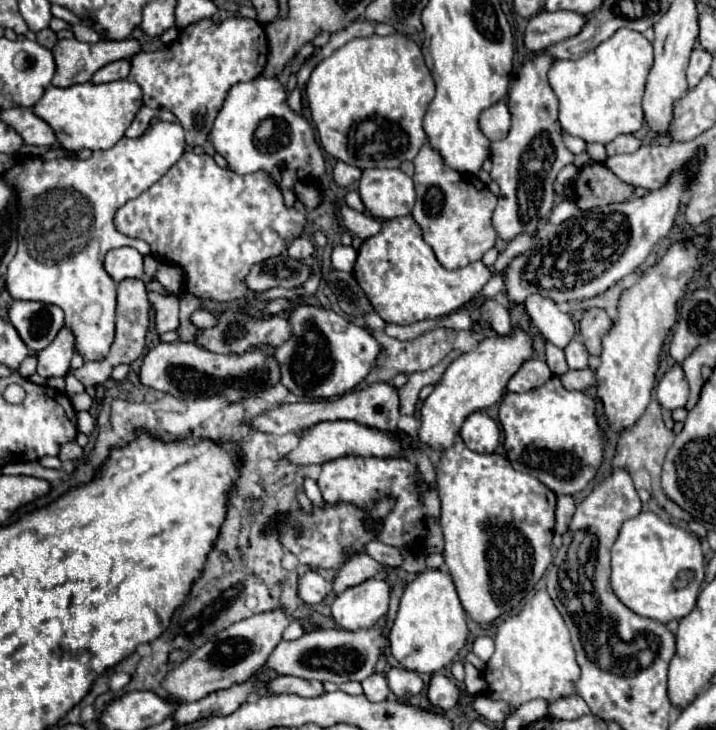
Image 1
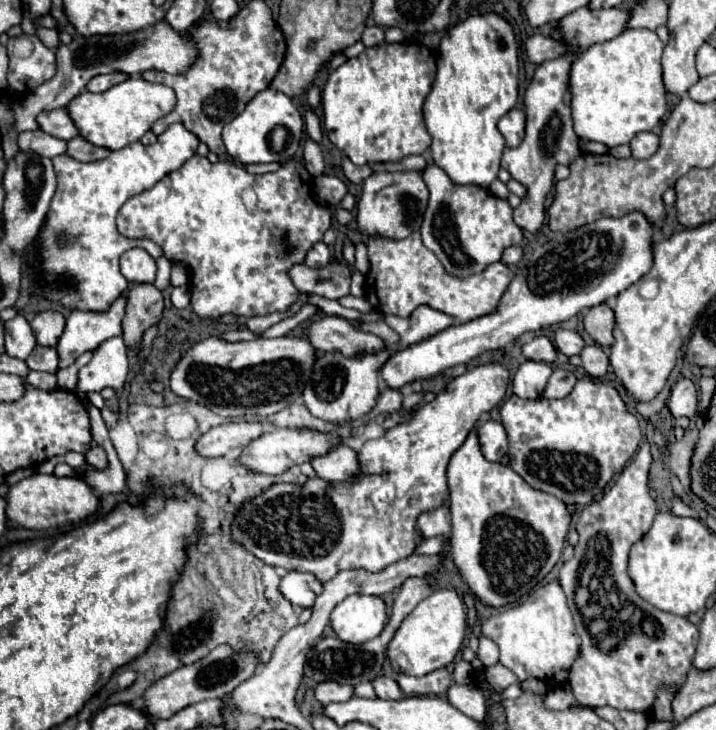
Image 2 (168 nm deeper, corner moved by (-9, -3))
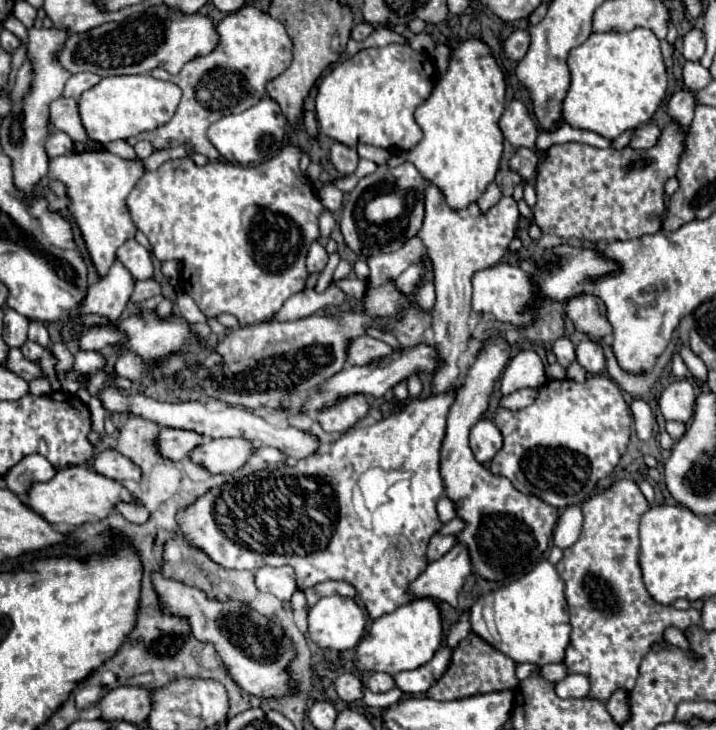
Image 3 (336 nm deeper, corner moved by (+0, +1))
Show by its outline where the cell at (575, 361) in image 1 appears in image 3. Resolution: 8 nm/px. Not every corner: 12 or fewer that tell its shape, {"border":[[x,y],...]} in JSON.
{"border":[[594,340],[576,346],[580,366],[598,374],[604,370],[604,350]]}

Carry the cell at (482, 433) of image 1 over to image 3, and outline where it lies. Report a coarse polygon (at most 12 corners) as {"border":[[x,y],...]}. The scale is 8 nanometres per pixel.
{"border":[[490,420],[470,430],[470,448],[488,464],[502,448],[502,434]]}

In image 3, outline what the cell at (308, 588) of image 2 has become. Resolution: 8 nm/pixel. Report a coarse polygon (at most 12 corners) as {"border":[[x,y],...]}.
{"border":[[290,566],[258,568],[256,588],[282,602],[298,590]]}

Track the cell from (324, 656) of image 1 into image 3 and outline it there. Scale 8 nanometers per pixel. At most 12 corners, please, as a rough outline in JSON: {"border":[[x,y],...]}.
{"border":[[458,542],[410,584],[418,596],[456,606],[470,576],[468,548]]}

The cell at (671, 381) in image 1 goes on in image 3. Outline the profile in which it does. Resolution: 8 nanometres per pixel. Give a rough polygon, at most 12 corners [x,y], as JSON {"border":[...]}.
{"border":[[686,380],[662,392],[666,420],[686,424],[694,412],[694,386]]}

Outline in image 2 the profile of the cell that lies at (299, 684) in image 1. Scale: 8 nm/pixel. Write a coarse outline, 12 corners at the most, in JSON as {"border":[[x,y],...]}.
{"border":[[337,682],[317,684],[313,694],[323,706],[345,702],[353,686]]}

